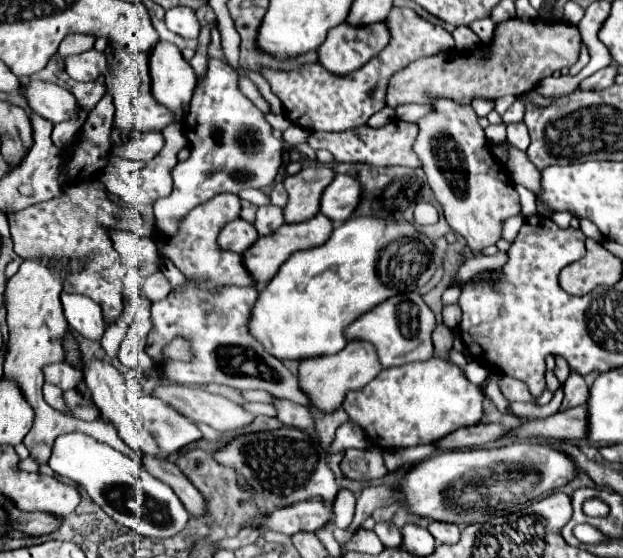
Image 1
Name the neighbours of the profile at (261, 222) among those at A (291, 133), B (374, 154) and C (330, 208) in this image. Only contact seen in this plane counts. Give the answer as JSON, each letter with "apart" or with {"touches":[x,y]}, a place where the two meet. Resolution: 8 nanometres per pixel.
{"A":"apart","B":"apart","C":"apart"}

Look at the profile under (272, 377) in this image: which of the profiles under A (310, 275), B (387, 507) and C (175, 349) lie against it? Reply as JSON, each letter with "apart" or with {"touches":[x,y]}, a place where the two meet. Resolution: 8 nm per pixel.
{"A":{"touches":[254,336]},"B":"apart","C":{"touches":[179,360]}}

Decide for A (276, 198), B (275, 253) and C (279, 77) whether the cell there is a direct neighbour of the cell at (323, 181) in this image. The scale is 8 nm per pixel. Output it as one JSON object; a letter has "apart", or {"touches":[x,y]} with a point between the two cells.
{"A":{"touches":[286,193]},"B":{"touches":[302,220]},"C":"apart"}

